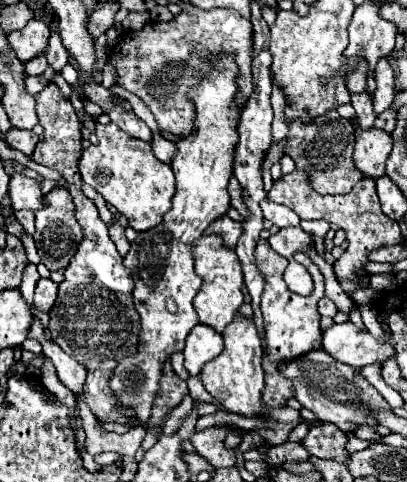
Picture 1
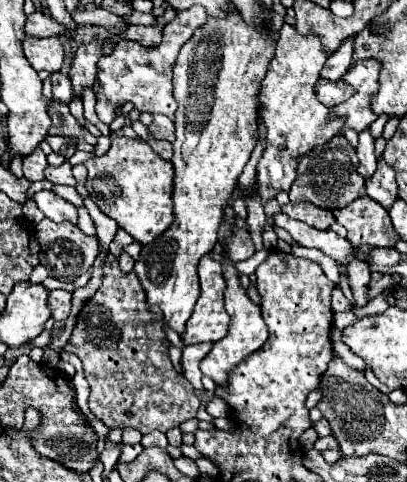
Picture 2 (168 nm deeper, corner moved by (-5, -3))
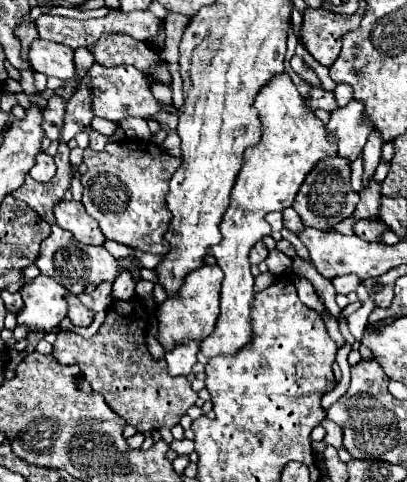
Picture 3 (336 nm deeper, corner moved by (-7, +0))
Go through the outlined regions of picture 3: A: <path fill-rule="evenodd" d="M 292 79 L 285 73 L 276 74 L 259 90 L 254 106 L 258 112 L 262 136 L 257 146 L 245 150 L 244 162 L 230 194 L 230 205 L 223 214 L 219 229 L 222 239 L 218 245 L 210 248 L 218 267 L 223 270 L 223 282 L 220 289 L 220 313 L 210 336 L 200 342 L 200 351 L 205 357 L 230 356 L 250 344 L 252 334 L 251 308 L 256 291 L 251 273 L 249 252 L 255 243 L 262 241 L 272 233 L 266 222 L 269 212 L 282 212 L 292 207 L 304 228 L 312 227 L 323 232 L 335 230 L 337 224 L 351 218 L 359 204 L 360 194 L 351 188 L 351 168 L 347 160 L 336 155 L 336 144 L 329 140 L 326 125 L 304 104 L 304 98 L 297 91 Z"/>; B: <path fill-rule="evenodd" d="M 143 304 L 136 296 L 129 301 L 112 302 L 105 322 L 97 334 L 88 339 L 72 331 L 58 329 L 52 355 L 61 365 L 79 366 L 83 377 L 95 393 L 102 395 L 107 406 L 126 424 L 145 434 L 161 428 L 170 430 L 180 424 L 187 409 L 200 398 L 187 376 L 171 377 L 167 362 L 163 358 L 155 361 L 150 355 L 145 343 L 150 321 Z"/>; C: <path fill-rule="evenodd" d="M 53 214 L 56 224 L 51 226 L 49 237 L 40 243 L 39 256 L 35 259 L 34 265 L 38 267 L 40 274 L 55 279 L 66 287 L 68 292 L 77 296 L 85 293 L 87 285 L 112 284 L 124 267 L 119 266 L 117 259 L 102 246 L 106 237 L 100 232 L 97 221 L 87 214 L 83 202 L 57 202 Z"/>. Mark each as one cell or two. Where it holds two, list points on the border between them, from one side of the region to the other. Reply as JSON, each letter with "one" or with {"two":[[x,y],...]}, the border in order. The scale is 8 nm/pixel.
{"A":{"two":[[335,154],[319,160],[306,175],[294,196],[292,206]]},"B":"one","C":{"two":[[56,224],[64,228],[80,242],[101,246]]}}

